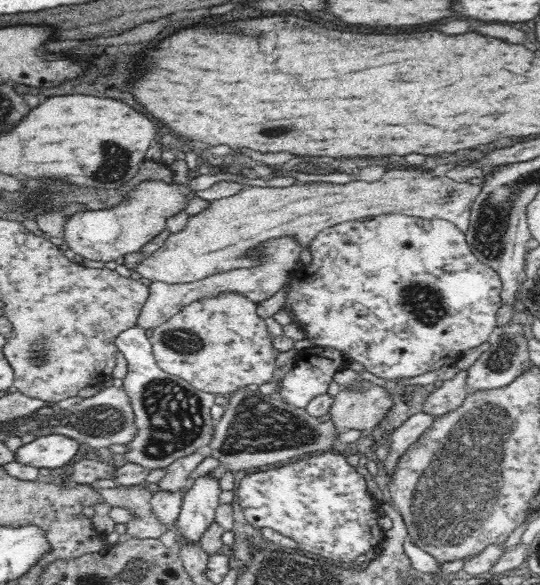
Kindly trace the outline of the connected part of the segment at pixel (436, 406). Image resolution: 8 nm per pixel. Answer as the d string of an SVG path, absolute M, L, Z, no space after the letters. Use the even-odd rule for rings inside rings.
M462 370L452 380L446 380L428 396L422 411L437 417L456 410L470 393L466 387L466 378L468 370Z

